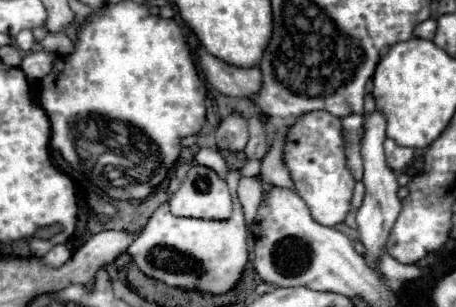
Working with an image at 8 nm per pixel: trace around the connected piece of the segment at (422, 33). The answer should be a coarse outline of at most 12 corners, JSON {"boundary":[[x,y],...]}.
{"boundary":[[433,18],[421,22],[413,34],[433,40],[437,22]]}

